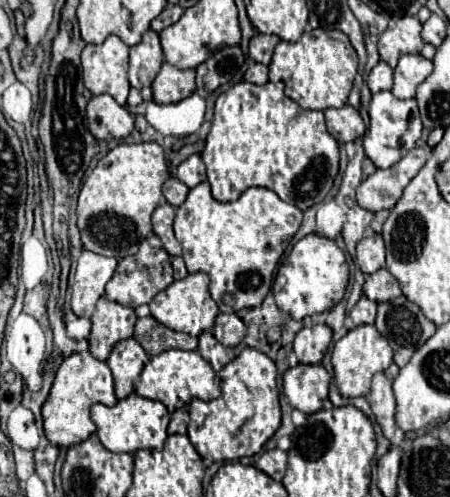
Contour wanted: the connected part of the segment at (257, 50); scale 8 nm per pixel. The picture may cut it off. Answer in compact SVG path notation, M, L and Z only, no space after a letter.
M255 34L251 38L251 44L249 44L249 56L255 60L255 62L261 62L261 64L269 64L271 62L271 56L273 56L273 50L275 46L281 42L279 36L267 36L267 34Z

